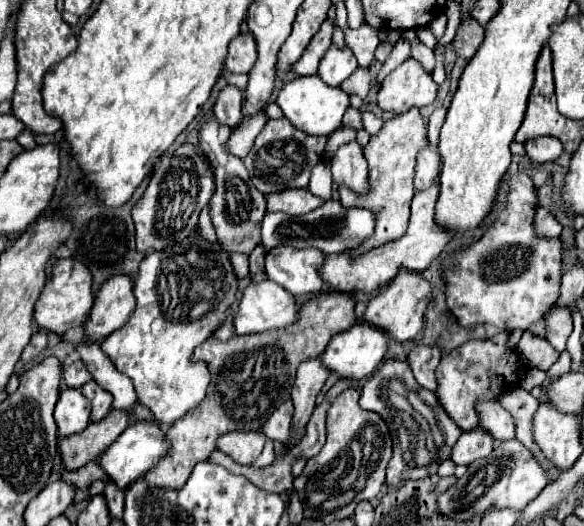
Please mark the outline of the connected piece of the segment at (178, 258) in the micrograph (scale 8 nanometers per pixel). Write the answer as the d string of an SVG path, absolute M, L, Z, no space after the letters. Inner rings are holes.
M199 234L163 252L143 258L133 286L137 308L129 322L101 342L101 350L113 366L127 374L141 402L161 424L173 424L193 410L207 392L209 370L205 364L191 364L195 346L205 342L225 320L227 308L235 302L239 280L231 268L229 254Z

